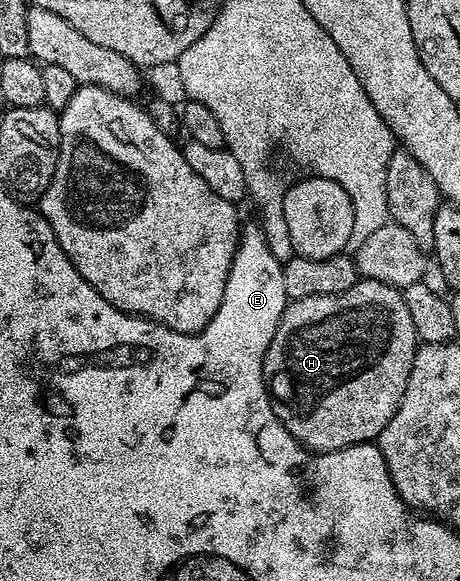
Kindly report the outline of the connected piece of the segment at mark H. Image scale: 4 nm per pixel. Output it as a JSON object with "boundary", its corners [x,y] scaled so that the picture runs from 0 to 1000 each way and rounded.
{"boundary":[[[785,478],[761,497],[752,497],[752,504],[633,516],[620,527],[604,566],[583,596],[583,606],[574,609],[574,649],[583,661],[583,676],[593,692],[596,711],[609,719],[622,740],[652,761],[652,768],[678,780],[741,776],[780,762],[824,757],[830,738],[839,738],[848,718],[857,718],[857,711],[865,711],[865,697],[883,676],[883,656],[891,656],[891,635],[900,628],[907,596],[900,551],[891,547],[891,532],[883,532],[878,504],[867,494],[850,494],[830,484]]]}

